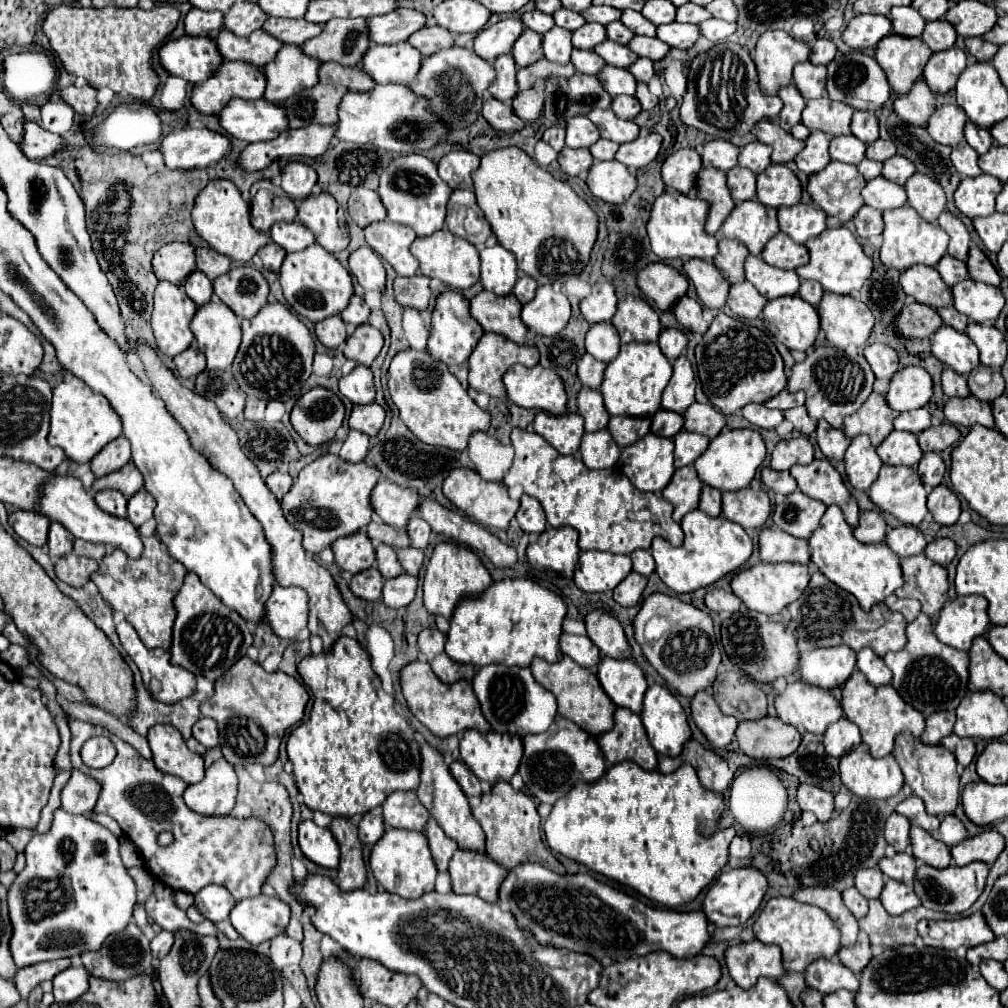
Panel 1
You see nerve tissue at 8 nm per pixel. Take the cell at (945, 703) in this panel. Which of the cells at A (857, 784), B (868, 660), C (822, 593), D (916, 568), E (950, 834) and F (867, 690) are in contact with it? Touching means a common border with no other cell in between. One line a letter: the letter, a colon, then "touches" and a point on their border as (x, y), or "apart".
A: apart
B: touches (889, 669)
C: touches (903, 647)
D: touches (926, 614)
E: apart
F: touches (908, 702)

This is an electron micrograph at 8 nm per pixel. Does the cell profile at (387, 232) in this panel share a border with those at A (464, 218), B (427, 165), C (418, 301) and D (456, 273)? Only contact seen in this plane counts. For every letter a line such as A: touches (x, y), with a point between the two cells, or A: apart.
A: apart
B: touches (403, 224)
C: touches (408, 276)
D: touches (413, 255)

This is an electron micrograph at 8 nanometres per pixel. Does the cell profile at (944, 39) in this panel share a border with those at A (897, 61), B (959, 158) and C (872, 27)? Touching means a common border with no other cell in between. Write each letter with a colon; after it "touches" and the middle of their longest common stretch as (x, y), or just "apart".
A: touches (926, 44)
B: apart
C: apart

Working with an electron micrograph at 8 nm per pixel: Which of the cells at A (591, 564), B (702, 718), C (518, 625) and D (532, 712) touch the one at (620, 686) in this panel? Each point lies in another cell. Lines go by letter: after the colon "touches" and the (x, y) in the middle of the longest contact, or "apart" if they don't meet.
A: apart
B: apart
C: apart
D: apart

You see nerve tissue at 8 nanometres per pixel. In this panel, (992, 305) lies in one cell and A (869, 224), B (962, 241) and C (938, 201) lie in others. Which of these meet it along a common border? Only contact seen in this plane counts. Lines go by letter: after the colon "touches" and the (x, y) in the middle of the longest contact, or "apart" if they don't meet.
A: apart
B: apart
C: apart

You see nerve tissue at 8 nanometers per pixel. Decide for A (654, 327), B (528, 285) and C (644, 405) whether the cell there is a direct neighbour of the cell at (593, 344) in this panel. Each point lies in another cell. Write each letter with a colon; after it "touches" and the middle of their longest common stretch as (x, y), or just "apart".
A: touches (617, 331)
B: apart
C: touches (617, 354)

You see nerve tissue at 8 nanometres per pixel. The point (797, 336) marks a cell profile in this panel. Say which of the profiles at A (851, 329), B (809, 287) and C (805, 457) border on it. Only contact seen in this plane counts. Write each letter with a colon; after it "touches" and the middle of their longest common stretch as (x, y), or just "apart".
A: touches (819, 317)
B: touches (806, 300)
C: apart

